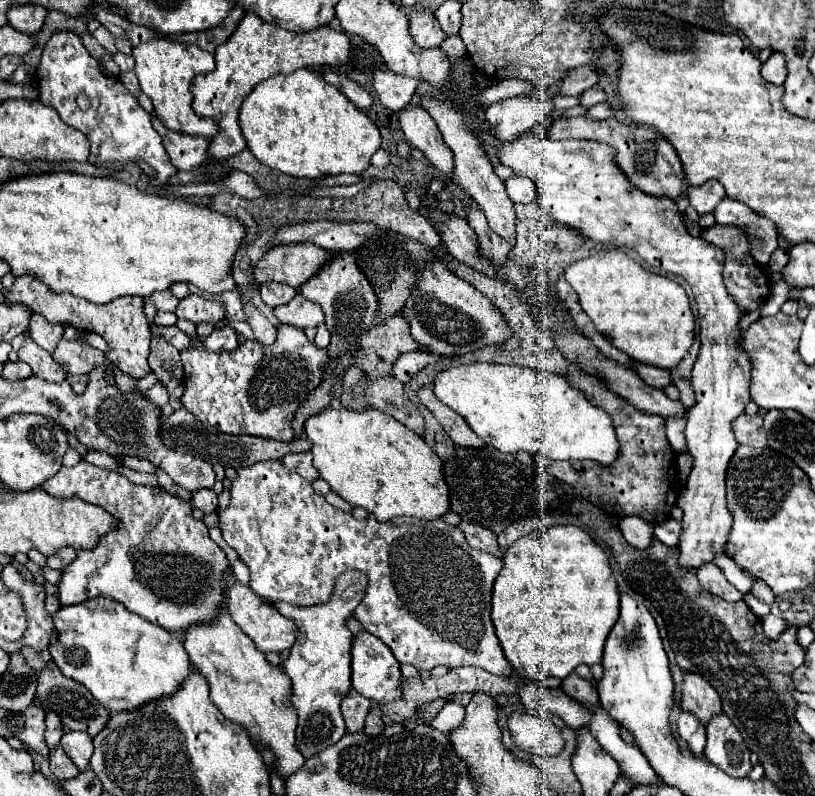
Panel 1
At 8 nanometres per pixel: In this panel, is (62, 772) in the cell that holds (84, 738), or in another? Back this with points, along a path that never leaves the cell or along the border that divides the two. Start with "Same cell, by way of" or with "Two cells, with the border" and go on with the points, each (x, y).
Two cells, with the border (60, 746), (62, 746), (62, 749), (64, 749), (68, 757), (70, 757), (74, 765), (81, 772)

